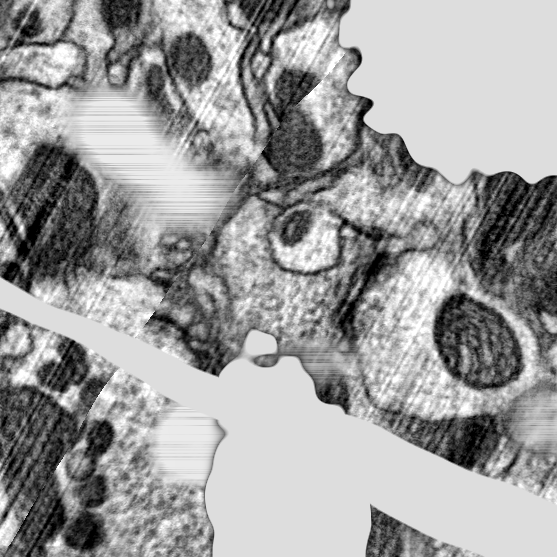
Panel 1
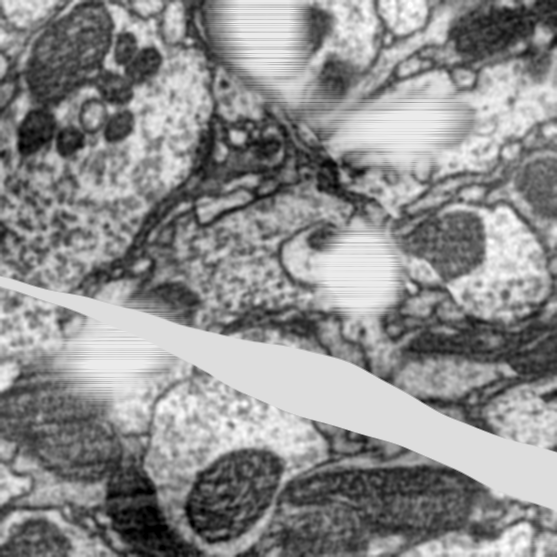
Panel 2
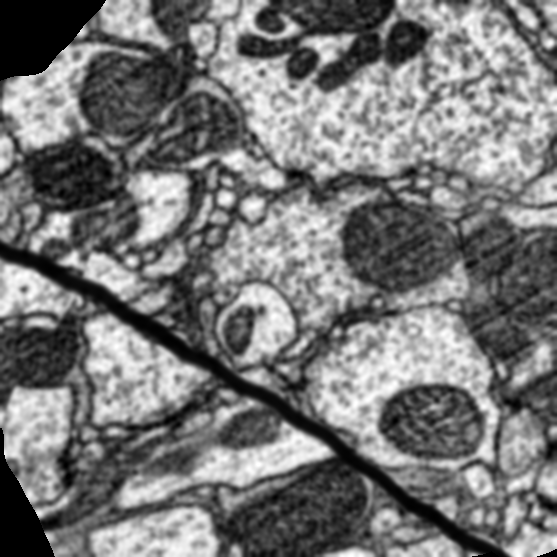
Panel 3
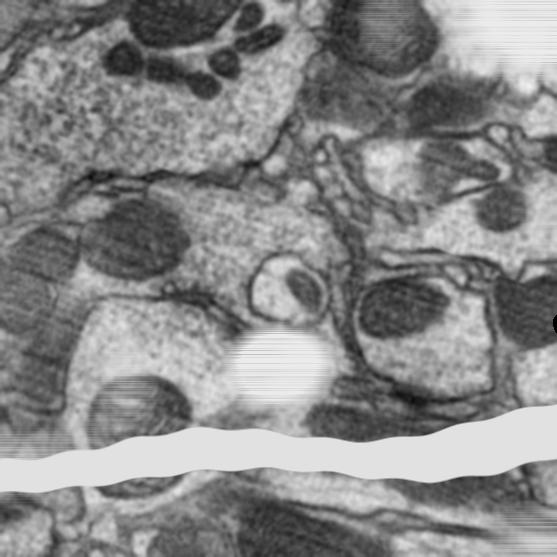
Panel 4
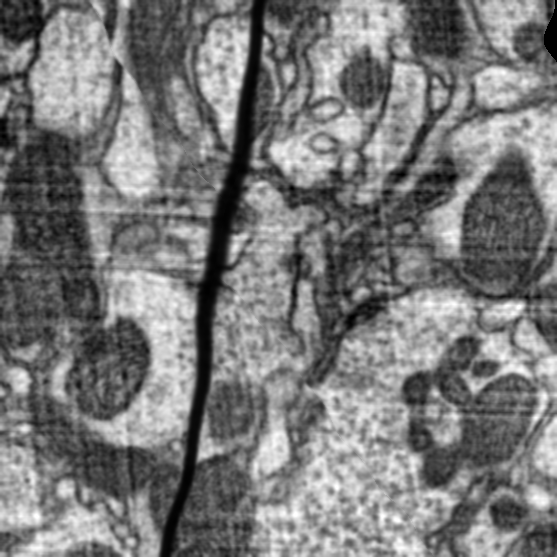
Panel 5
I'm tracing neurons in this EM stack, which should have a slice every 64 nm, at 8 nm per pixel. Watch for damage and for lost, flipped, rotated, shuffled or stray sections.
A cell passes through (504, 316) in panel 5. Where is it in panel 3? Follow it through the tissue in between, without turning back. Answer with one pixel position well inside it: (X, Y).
(203, 34)

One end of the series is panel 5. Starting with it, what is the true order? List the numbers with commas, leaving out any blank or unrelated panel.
5, 2, 1, 4, 3

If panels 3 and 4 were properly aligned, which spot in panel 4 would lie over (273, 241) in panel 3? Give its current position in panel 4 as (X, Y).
(259, 217)

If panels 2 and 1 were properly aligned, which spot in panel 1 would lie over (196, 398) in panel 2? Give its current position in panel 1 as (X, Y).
(376, 358)

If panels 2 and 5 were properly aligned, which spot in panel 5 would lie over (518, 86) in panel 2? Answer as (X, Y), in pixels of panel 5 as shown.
(376, 6)

